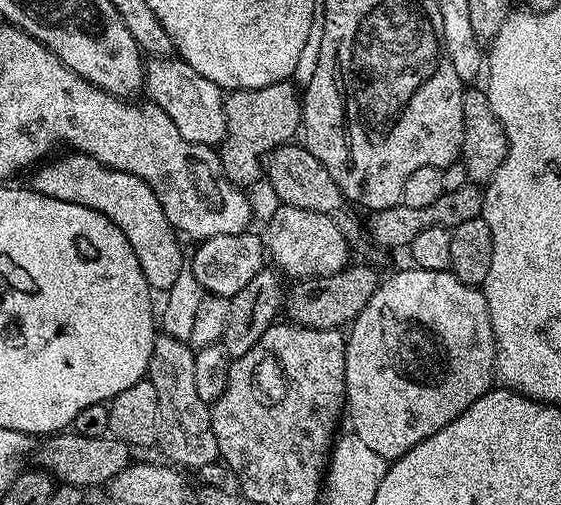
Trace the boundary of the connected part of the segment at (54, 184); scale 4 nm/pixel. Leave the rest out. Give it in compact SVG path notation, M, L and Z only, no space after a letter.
M76 151L67 155L71 156L63 156L60 160L51 158L40 163L30 173L31 191L97 210L97 214L109 218L109 222L113 222L113 226L117 226L117 230L129 238L129 246L133 246L133 254L137 254L137 262L141 262L141 274L145 274L145 282L156 293L166 293L185 266L185 252L183 256L180 237L169 218L165 218L165 210L161 210L157 194L153 194L151 187L141 178L107 168L97 162L97 158Z

